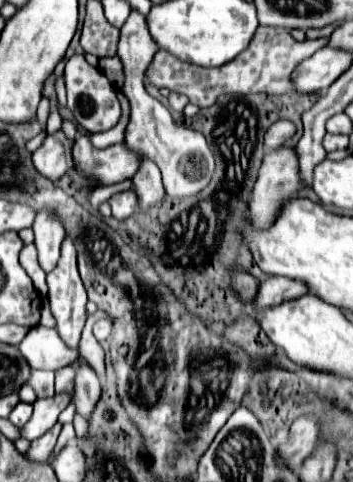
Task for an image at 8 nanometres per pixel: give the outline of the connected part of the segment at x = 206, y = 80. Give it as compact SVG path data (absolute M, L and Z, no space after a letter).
M261 25L257 29L249 49L245 49L241 55L237 55L237 59L233 59L221 67L213 67L213 69L197 67L193 63L173 57L171 53L165 53L165 49L159 49L155 53L151 65L147 67L145 75L157 87L167 87L169 91L183 93L189 97L191 103L195 103L199 107L211 107L219 95L235 95L235 93L237 95L249 95L249 93L283 95L283 93L293 91L293 87L289 85L291 71L299 65L299 61L311 57L317 49L321 49L325 45L327 45L327 39L313 39L313 41L309 39L309 41L299 43L291 37L291 33L287 29Z

